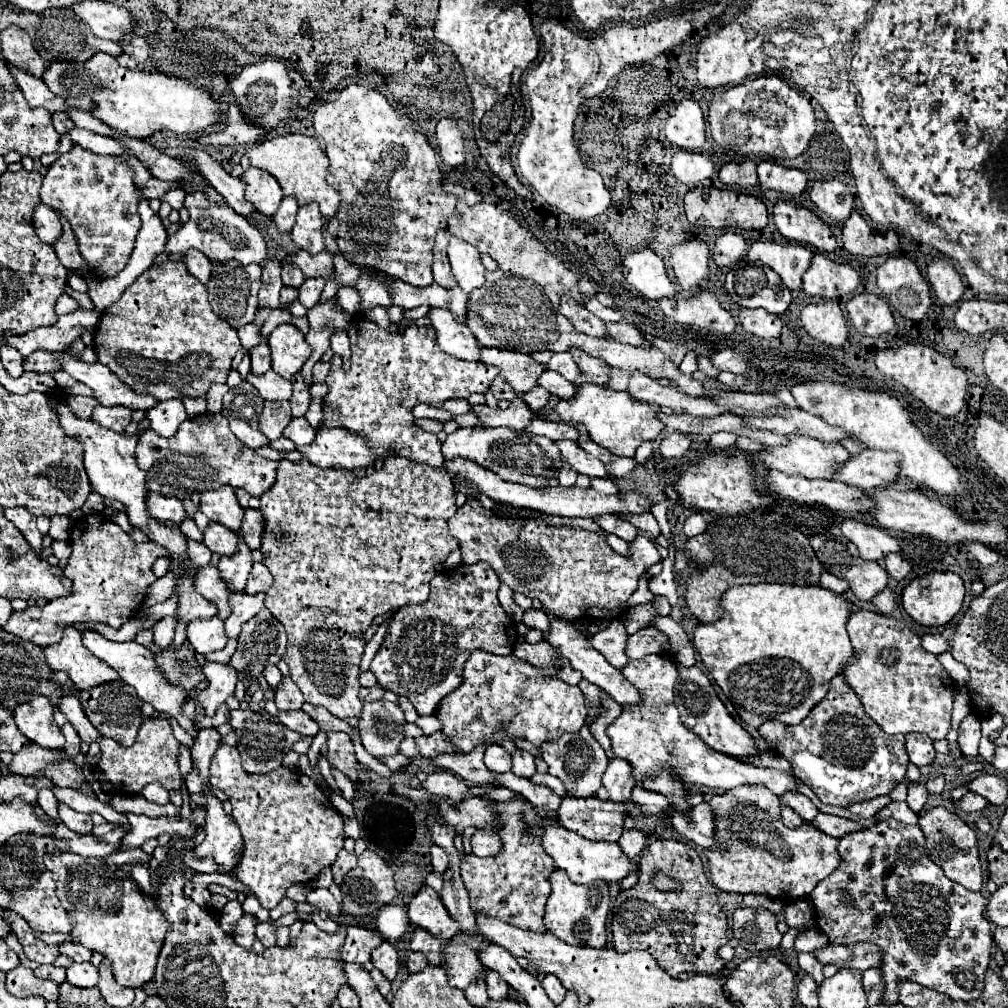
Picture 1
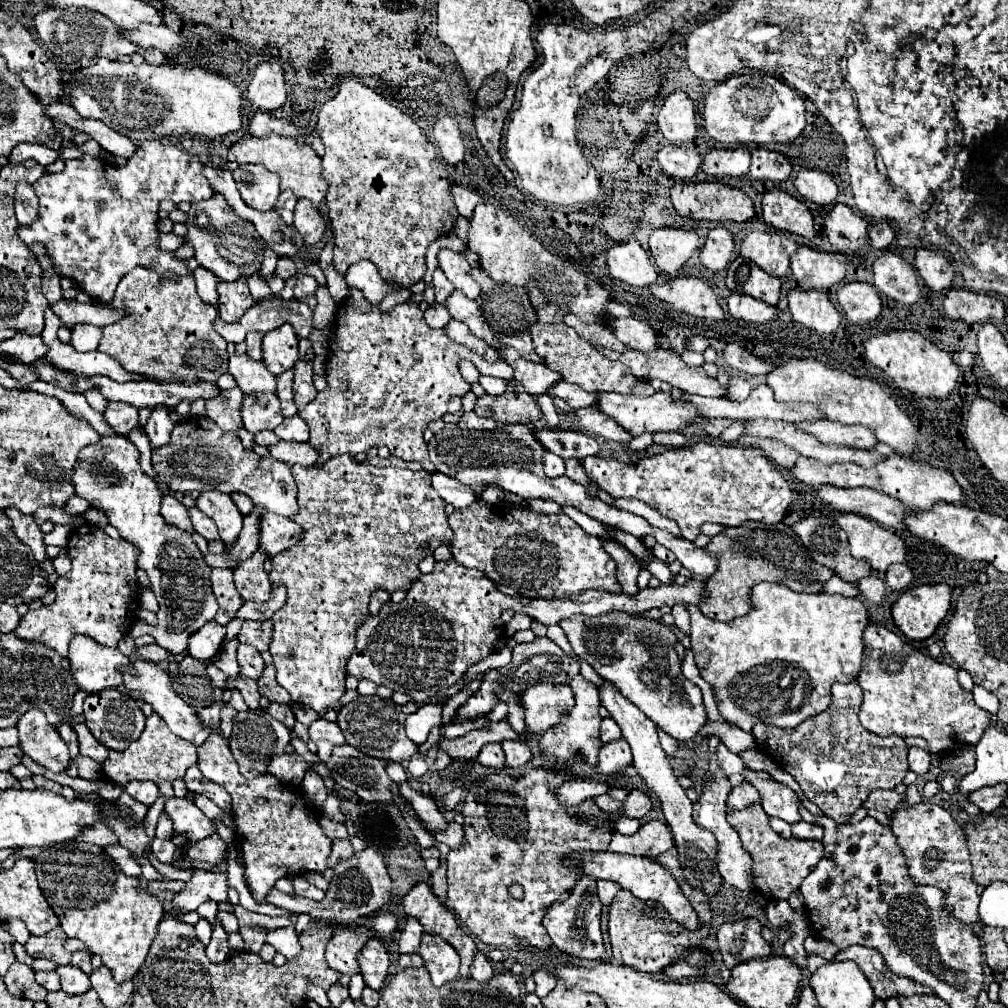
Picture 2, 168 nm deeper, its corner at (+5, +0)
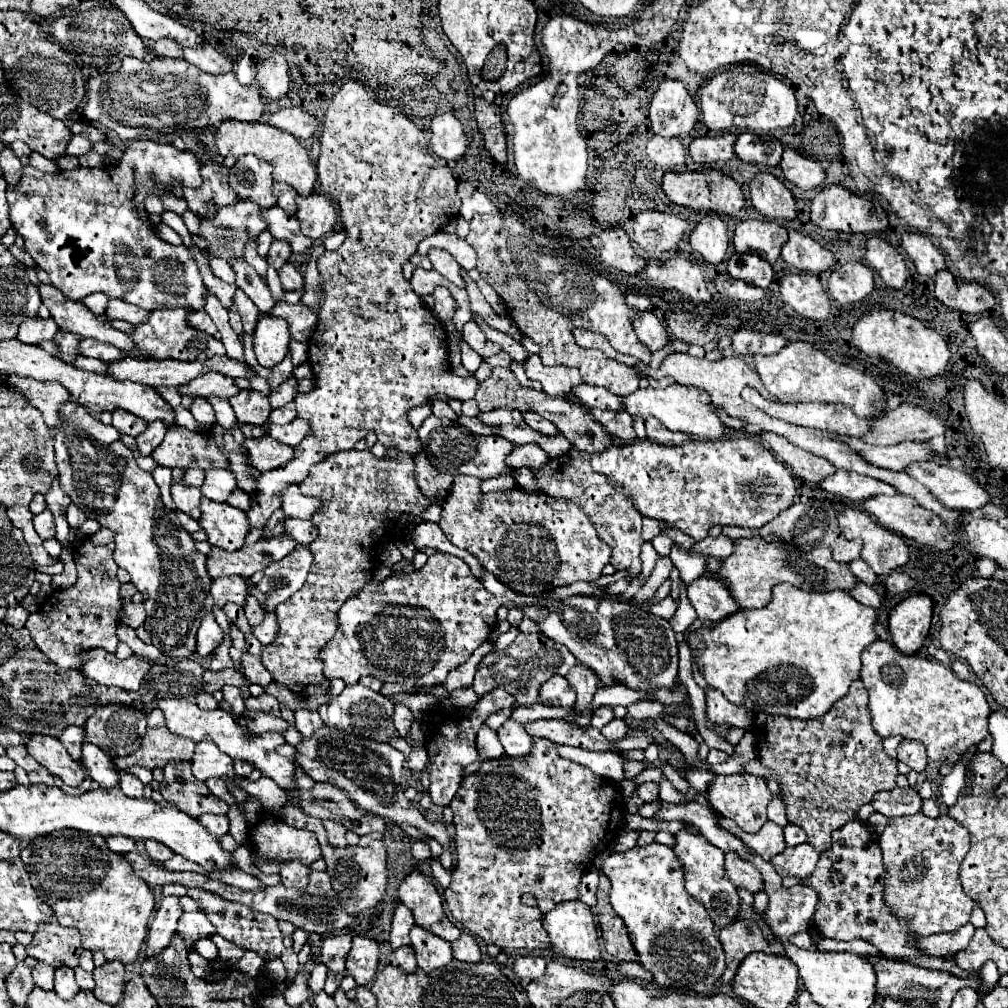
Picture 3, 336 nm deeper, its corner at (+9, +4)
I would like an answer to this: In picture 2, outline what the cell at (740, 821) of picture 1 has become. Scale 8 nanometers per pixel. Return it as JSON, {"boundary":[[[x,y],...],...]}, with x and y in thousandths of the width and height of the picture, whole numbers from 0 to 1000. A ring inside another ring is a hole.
{"boundary":[[[748,797],[746,801],[740,801],[738,805],[720,805],[722,816],[732,824],[736,832],[736,840],[744,846],[748,858],[746,858],[746,876],[748,882],[756,884],[758,892],[774,894],[782,892],[788,884],[792,884],[794,876],[808,864],[812,854],[815,852],[815,836],[804,834],[804,832],[778,832],[764,820],[764,811],[760,805],[756,805],[754,797]]]}

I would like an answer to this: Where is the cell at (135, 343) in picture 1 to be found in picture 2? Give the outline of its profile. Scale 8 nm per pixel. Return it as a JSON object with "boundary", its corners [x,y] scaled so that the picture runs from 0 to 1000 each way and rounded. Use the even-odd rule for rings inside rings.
{"boundary":[[[133,265],[117,281],[107,305],[121,307],[125,313],[117,320],[101,324],[97,348],[117,356],[125,368],[157,380],[214,380],[224,370],[224,338],[212,328],[216,307],[200,301],[190,273],[161,277],[161,273],[145,269],[145,265]]]}

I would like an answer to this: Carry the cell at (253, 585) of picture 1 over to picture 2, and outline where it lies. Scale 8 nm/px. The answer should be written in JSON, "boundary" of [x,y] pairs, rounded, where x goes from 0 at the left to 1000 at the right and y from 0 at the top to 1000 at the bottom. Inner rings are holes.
{"boundary":[[[254,547],[246,557],[242,557],[236,564],[232,564],[234,584],[242,596],[258,598],[268,592],[270,580],[266,576],[266,568],[260,564],[262,555],[264,555],[264,549]]]}

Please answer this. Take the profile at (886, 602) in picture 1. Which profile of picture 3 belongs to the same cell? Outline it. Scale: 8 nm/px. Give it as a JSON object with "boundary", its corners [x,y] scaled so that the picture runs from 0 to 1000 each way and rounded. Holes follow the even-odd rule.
{"boundary":[[[847,555],[847,559],[843,559],[843,566],[849,570],[851,576],[855,576],[863,582],[869,578],[869,568],[855,555]]]}

